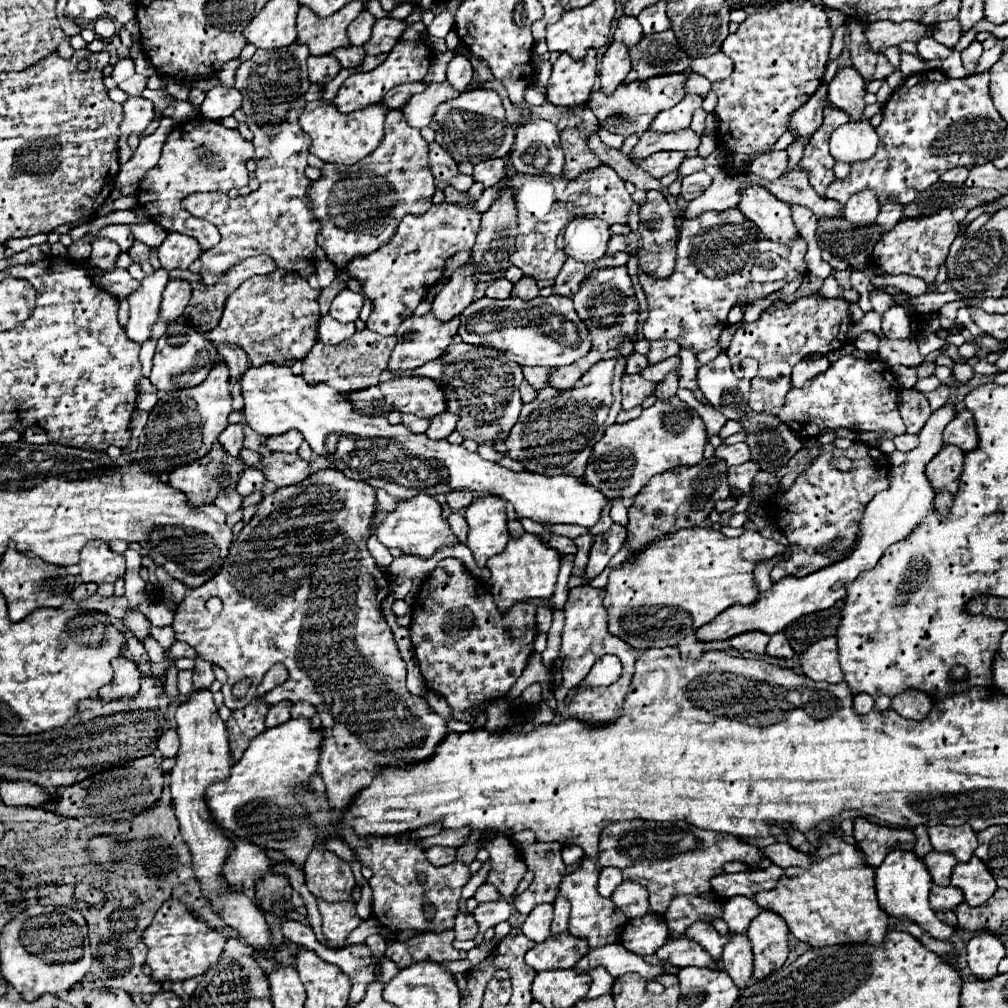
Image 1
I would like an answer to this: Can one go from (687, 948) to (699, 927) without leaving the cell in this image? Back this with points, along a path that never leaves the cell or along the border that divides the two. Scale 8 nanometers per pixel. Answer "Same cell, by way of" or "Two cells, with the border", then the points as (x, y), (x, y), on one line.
Two cells, with the border (686, 936), (700, 943), (715, 961), (720, 962)

